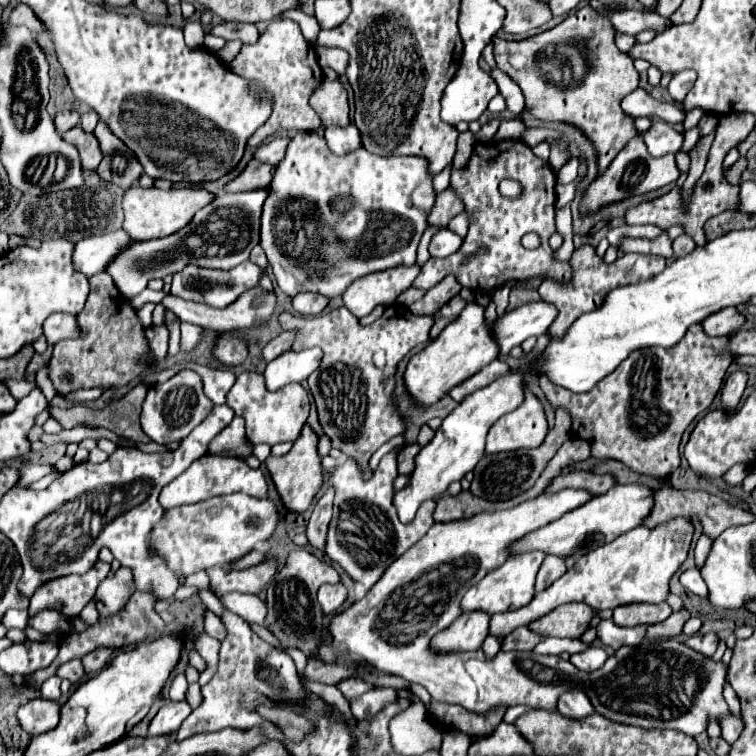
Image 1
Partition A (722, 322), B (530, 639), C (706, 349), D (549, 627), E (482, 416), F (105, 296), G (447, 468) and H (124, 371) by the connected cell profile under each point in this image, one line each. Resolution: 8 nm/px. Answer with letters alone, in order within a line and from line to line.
A
B
C
D
E G
F H

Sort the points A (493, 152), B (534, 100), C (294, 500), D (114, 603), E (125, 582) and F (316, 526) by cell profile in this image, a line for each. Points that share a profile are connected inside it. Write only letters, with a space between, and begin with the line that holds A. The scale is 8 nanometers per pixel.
A
B
C
D E
F

